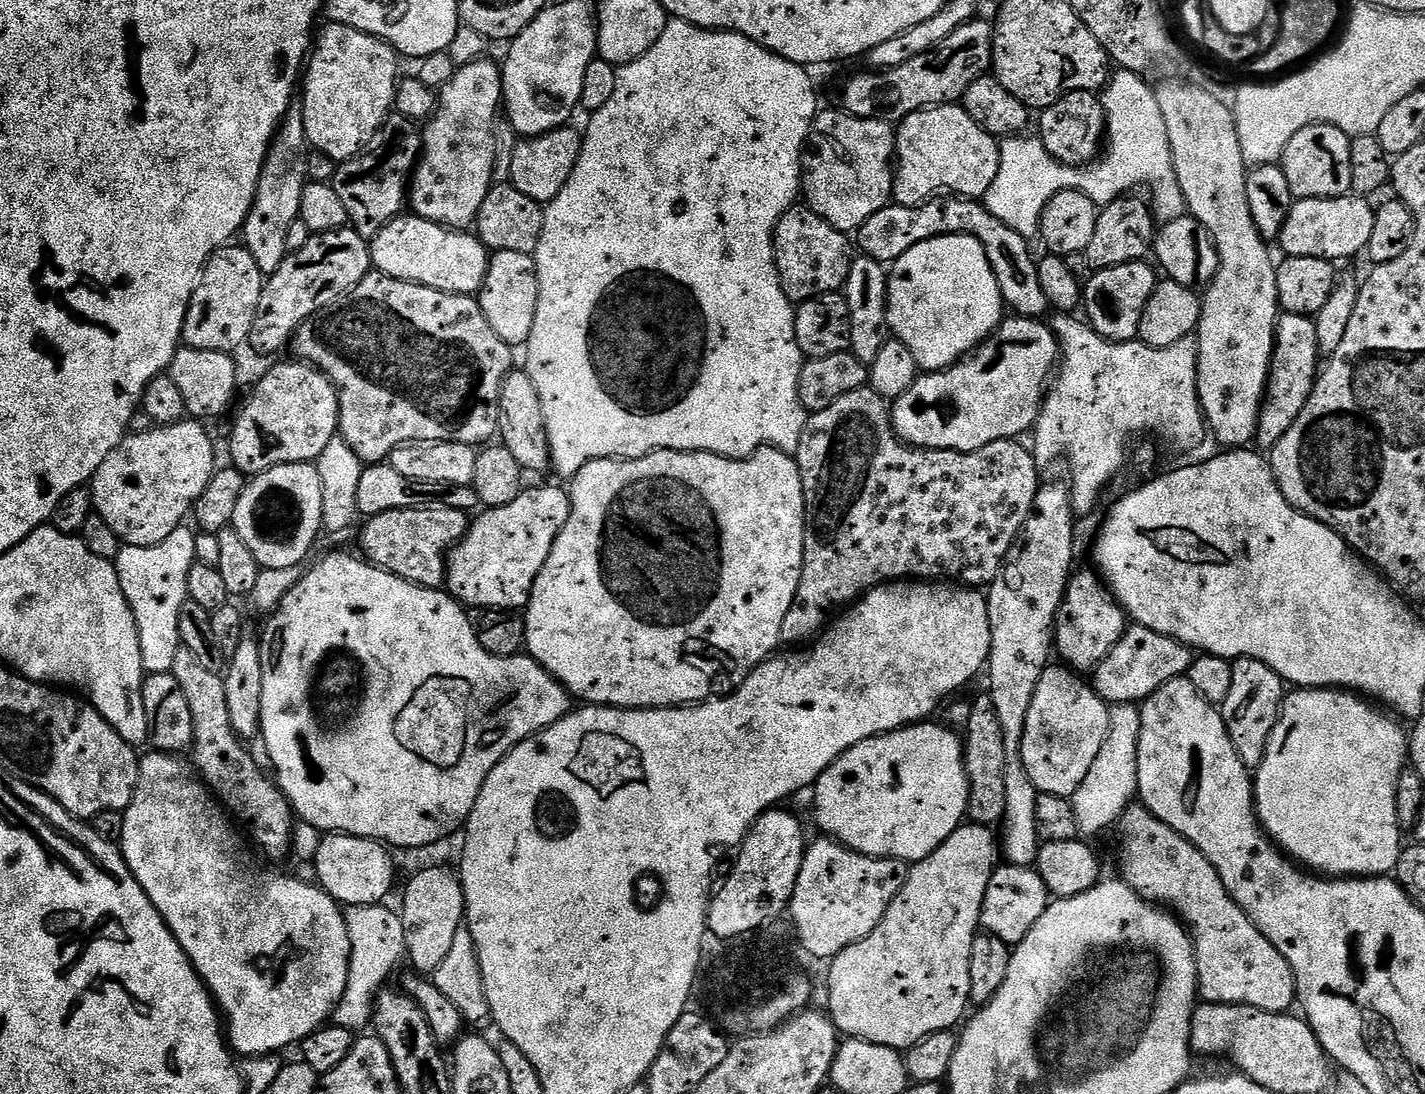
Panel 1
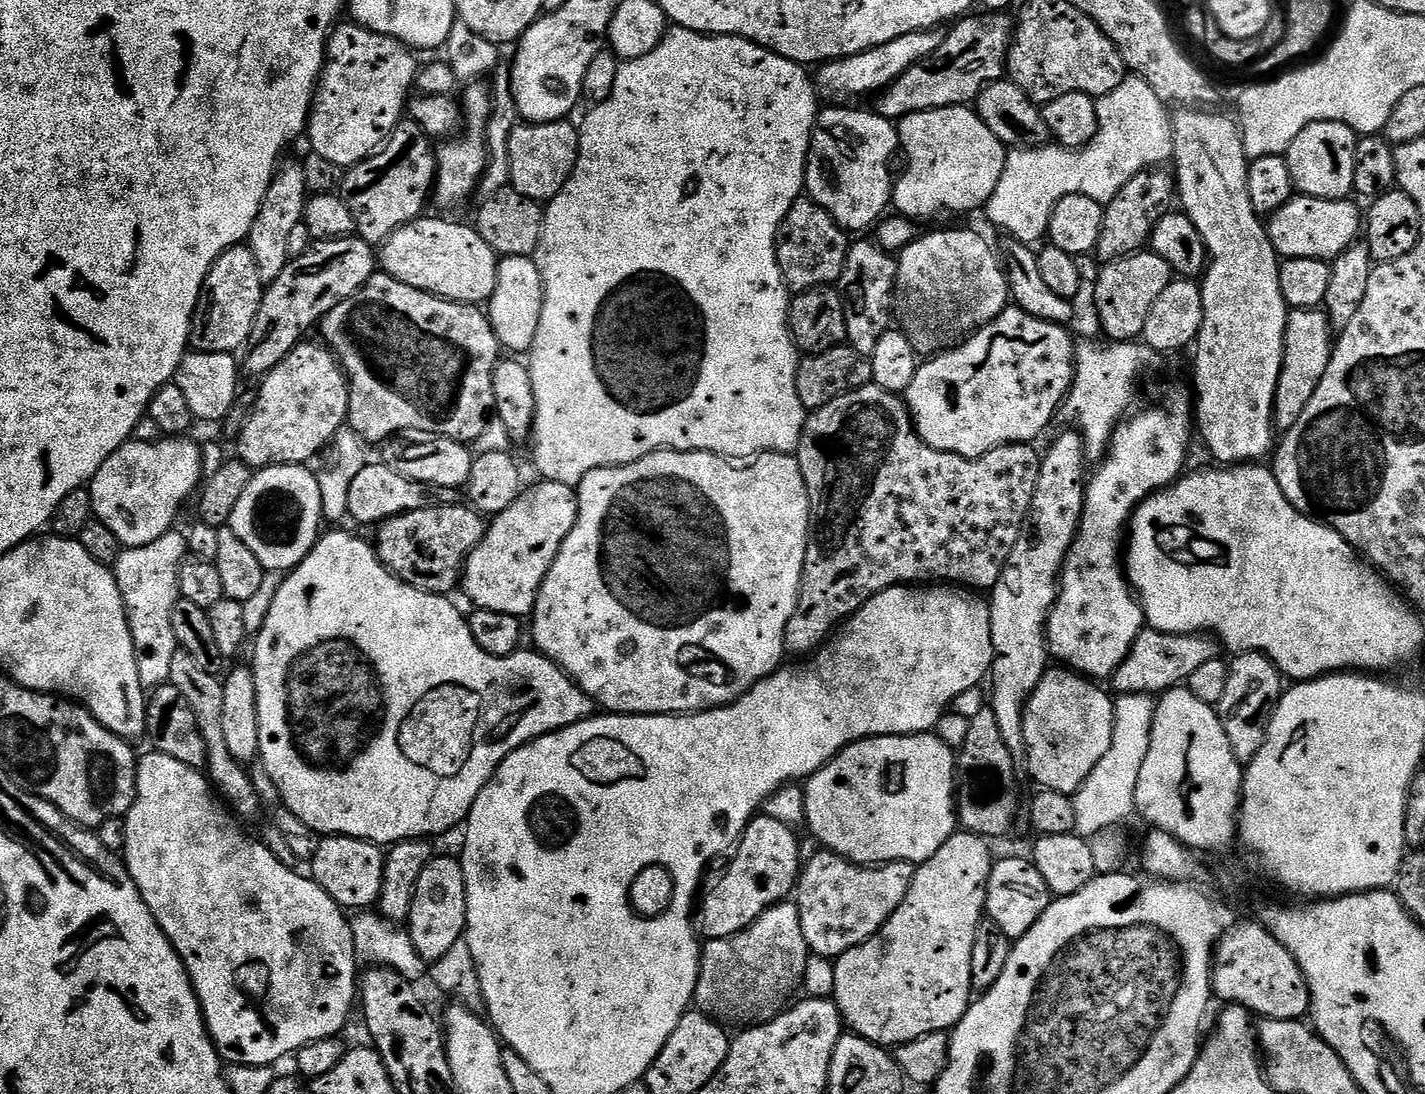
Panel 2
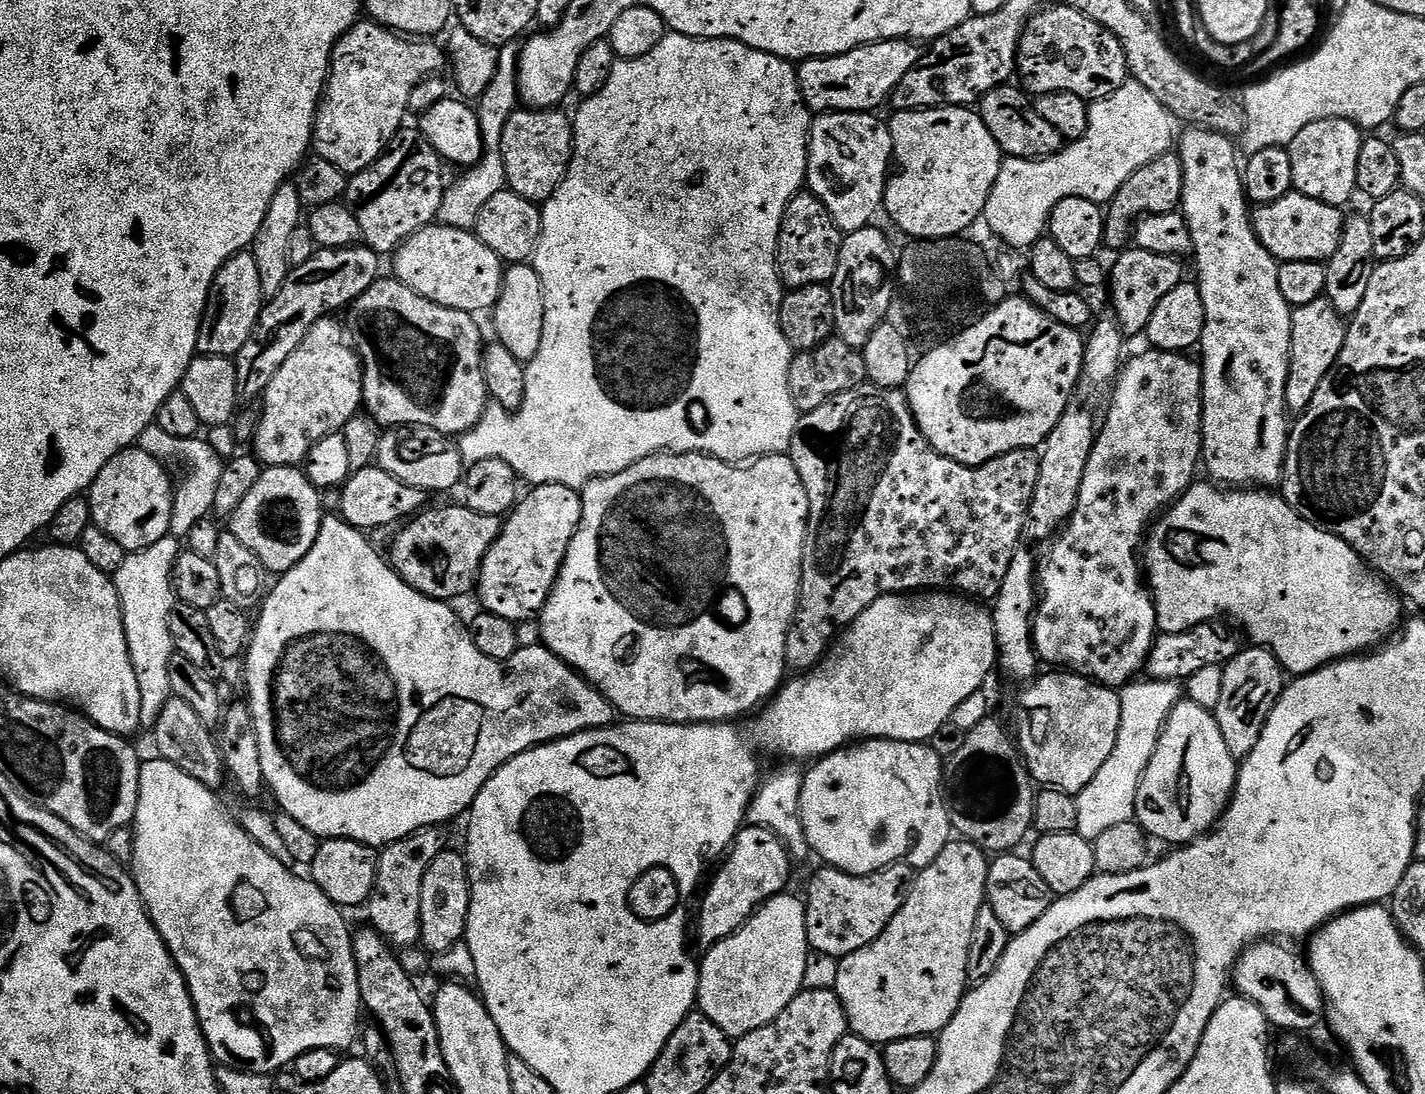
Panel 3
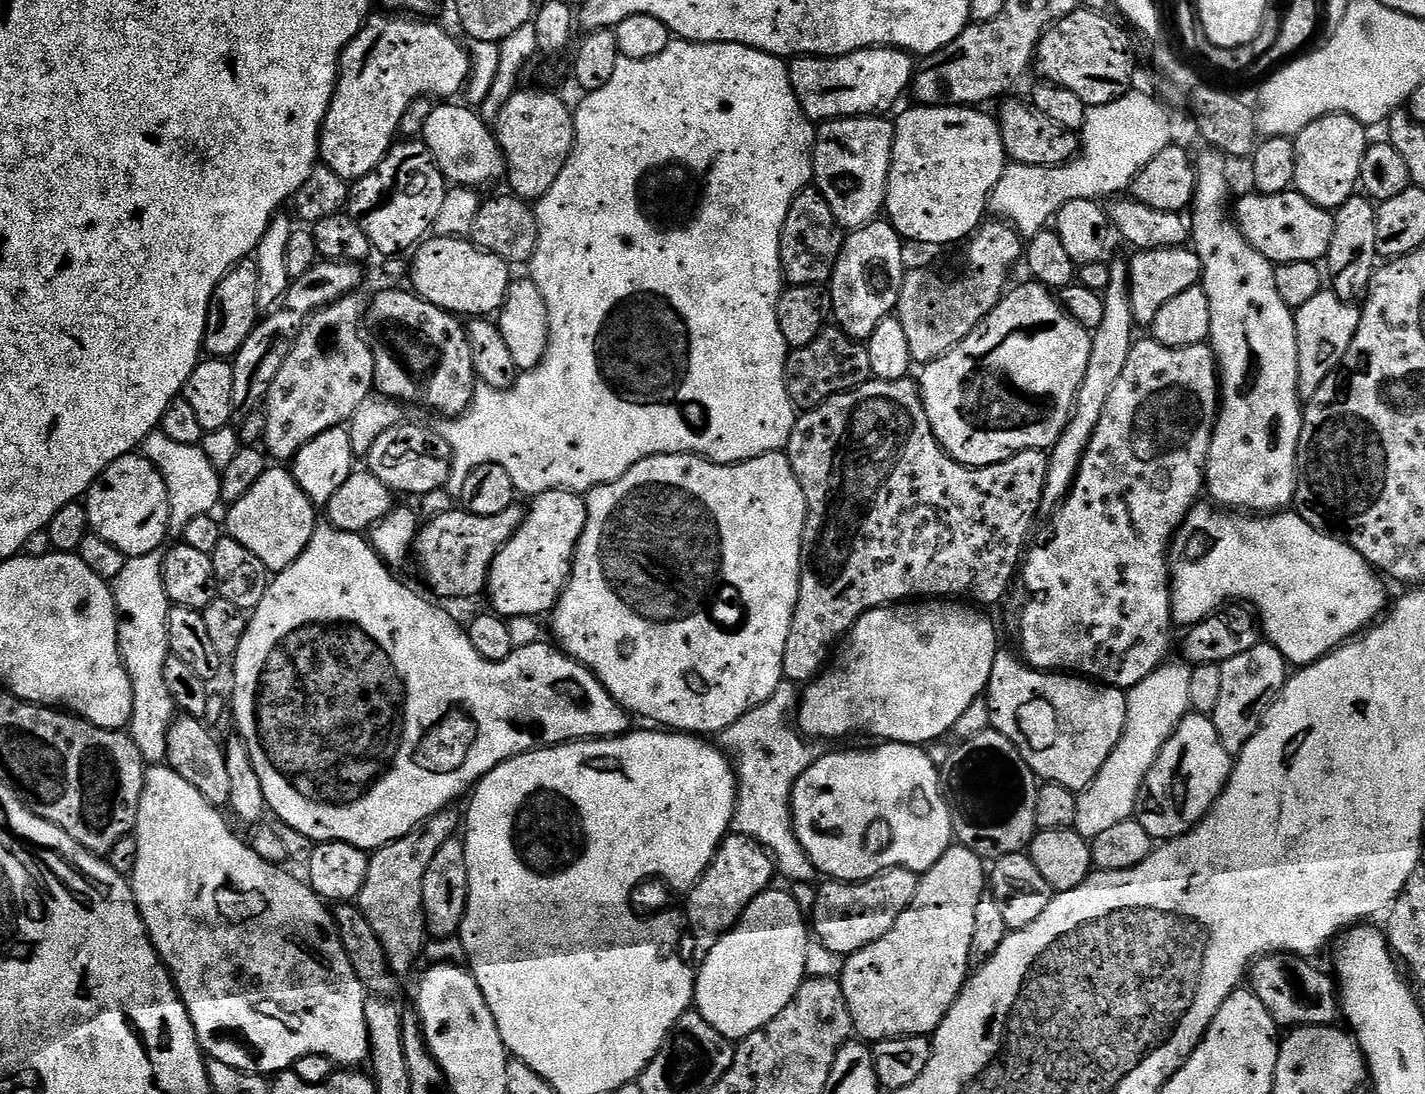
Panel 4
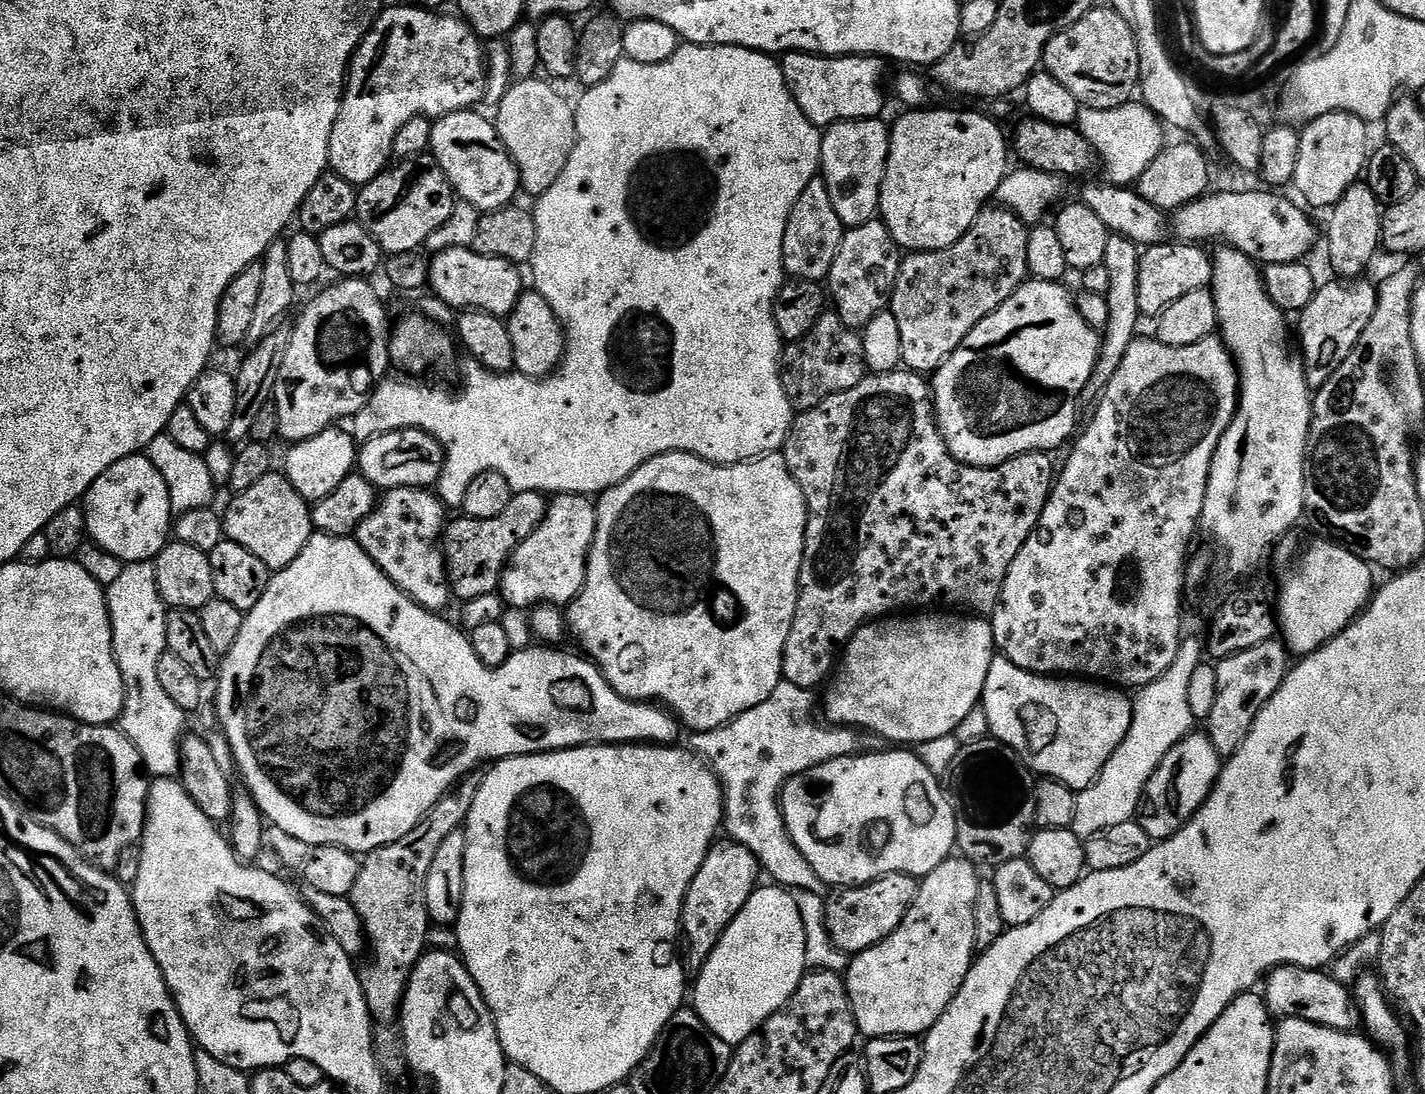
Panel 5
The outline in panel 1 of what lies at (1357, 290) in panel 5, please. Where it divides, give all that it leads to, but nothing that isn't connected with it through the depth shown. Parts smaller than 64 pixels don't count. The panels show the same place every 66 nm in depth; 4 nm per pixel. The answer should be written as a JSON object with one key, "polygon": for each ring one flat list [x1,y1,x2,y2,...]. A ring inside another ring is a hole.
{"polygon":[[1298,314,1281,315,1276,326,1276,349,1272,352,1272,365,1268,371,1268,391,1264,394,1256,427,1255,443,1261,444,1261,449,1270,450,1282,442,1282,434,1286,434,1286,430,1298,422,1298,414,1302,414,1316,385,1321,364,1315,319]]}

